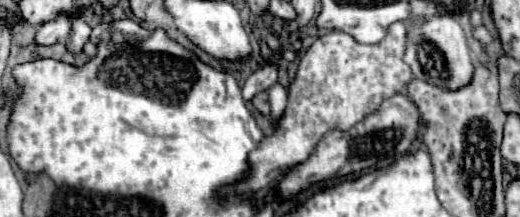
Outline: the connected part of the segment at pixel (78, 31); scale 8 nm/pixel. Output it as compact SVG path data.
M76 19L72 25L72 31L70 31L70 37L66 39L68 49L70 51L82 51L82 45L88 41L88 37L90 37L90 25Z

